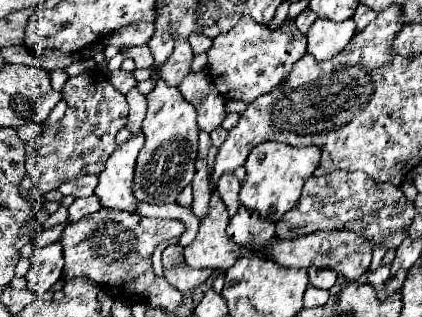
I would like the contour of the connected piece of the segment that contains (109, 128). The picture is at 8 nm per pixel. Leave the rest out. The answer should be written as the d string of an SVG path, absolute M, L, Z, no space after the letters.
M90 70L84 76L68 78L62 96L68 102L66 114L60 122L52 124L40 134L36 150L36 162L40 170L38 191L41 196L46 196L50 190L56 190L62 182L76 178L78 174L100 174L108 156L116 148L116 132L126 124L126 98L116 88L112 88L108 76L100 70Z

